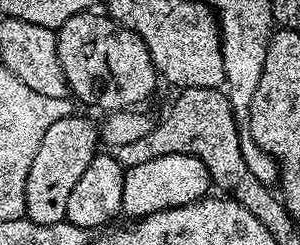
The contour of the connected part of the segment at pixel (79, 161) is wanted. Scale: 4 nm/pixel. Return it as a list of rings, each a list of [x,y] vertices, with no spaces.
[[[72,115],[57,119],[41,139],[37,155],[33,155],[33,167],[29,167],[29,179],[25,179],[25,217],[26,220],[42,225],[52,225],[64,220],[69,207],[69,194],[72,193],[77,179],[81,179],[85,167],[97,152],[100,144],[100,130],[96,122],[87,117]]]

